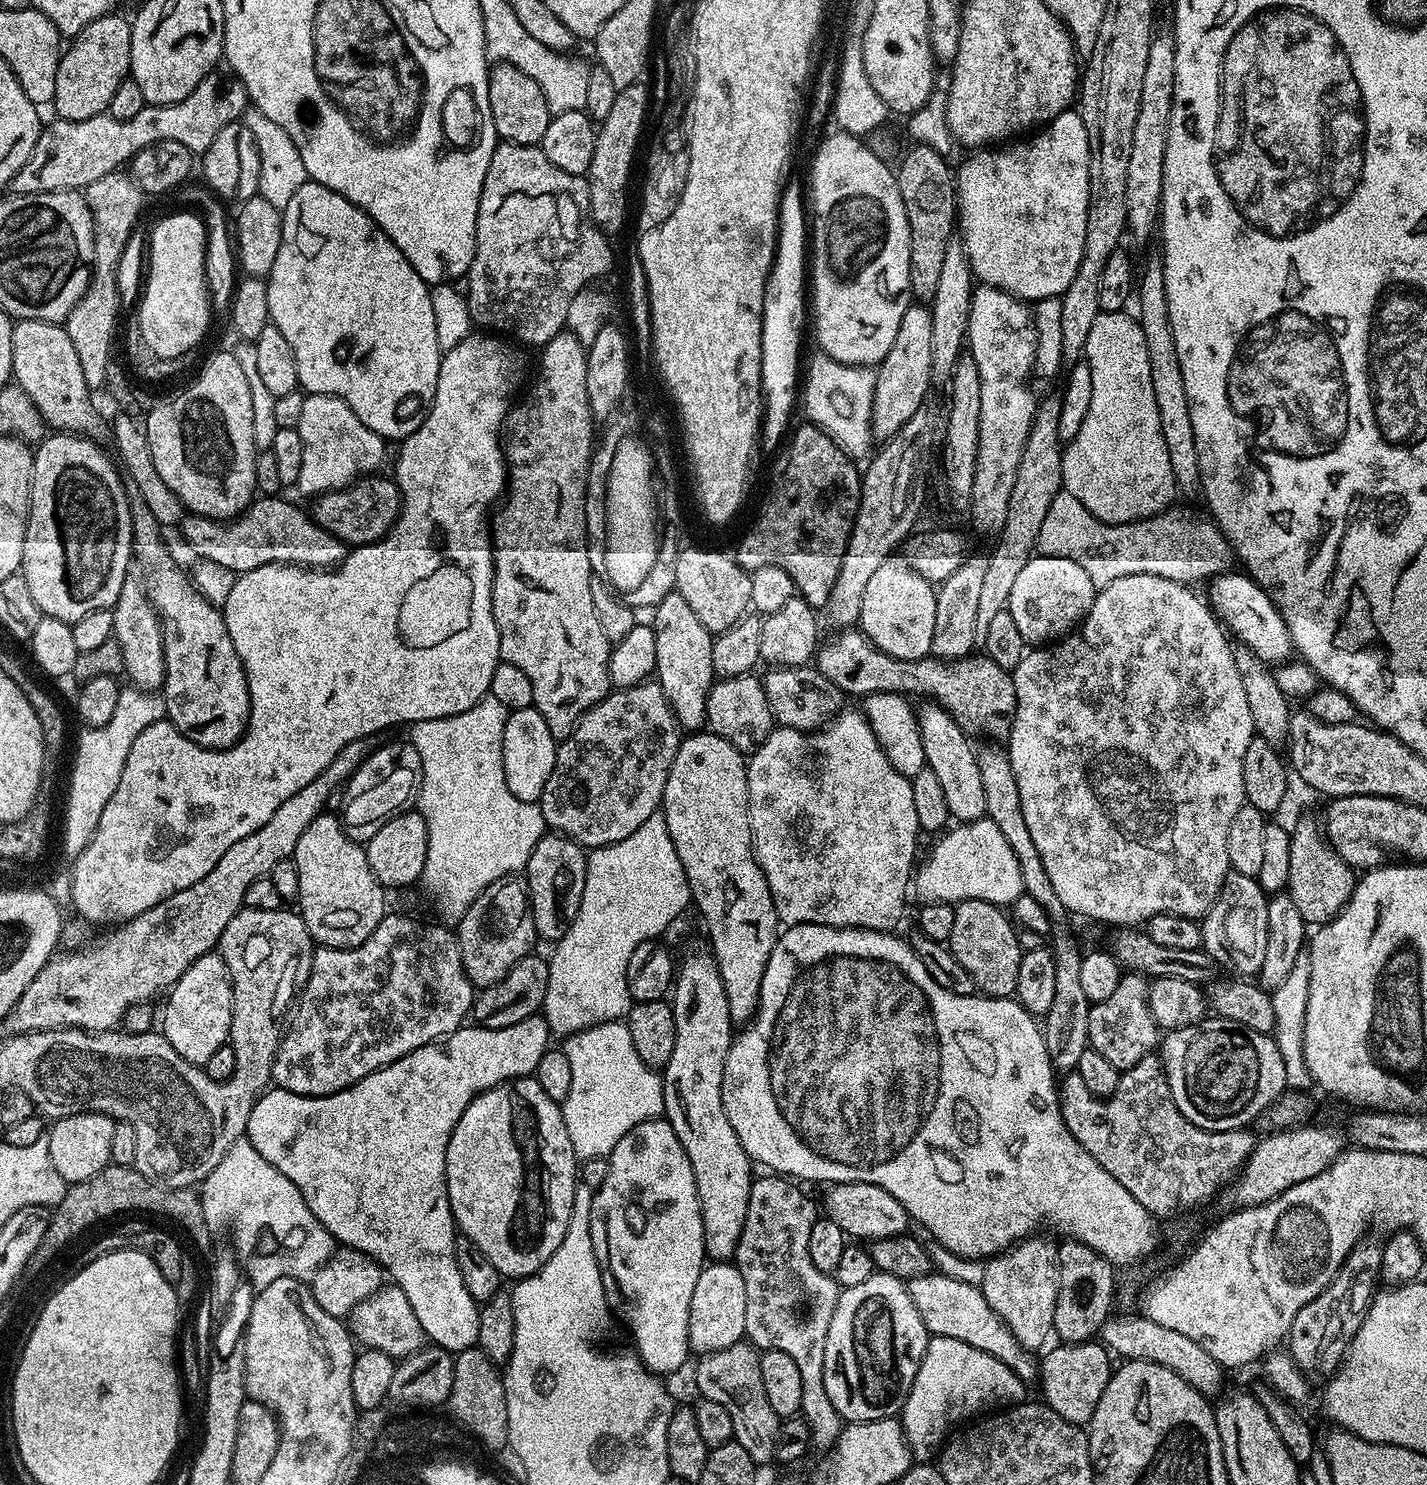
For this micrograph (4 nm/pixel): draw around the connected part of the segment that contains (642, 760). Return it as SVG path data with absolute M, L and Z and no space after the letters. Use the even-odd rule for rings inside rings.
M645 682L635 684L629 688L618 688L609 691L605 700L599 700L592 709L585 712L579 720L576 721L576 729L565 738L559 741L556 749L556 761L554 762L554 770L550 770L550 778L546 778L546 786L542 790L538 805L541 810L543 823L551 829L553 833L561 836L569 836L571 840L583 846L585 849L605 848L607 844L617 844L622 842L622 838L630 838L630 834L634 834L634 830L638 830L638 826L642 826L642 822L646 822L646 818L657 815L658 809L661 807L664 799L664 787L666 786L666 778L670 774L670 766L676 757L676 751L680 748L682 739L682 729L676 722L676 716L672 713L670 702L666 698L666 694L662 690L662 686L658 682Z

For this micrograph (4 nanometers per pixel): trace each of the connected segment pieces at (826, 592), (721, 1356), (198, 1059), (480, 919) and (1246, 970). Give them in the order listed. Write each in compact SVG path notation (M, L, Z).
M812 422L793 431L790 436L792 445L788 448L788 461L780 472L780 481L772 492L772 497L764 504L760 517L752 524L752 529L740 540L734 549L734 555L745 572L751 574L762 566L778 566L794 578L797 593L811 608L822 610L830 598L830 590L834 590L834 582L838 578L838 570L842 570L842 558L846 554L848 539L854 526L854 518L860 505L860 486L862 472L855 468L853 461L828 436L825 429Z
M741 1342L726 1350L710 1352L699 1357L696 1364L696 1388L703 1399L718 1402L734 1422L735 1443L750 1454L758 1466L764 1466L771 1456L777 1455L776 1442L780 1438L781 1417L772 1405L762 1382L761 1353L751 1343Z
M213 950L208 952L202 958L198 958L182 974L182 978L172 985L167 993L168 1005L164 1008L164 1028L162 1035L164 1039L186 1058L189 1066L203 1066L218 1050L218 1046L229 1043L228 1035L230 1034L230 1022L232 1021L232 979L230 970L226 970L226 962L220 957L219 951Z
M505 878L486 886L486 890L474 898L455 929L456 938L460 941L462 966L469 982L477 989L483 990L506 978L512 967L533 951L532 943L537 943L528 886L523 879L518 879Z
M1229 871L1210 910L1202 917L1202 951L1214 958L1217 969L1240 978L1259 977L1266 941L1270 938L1269 893L1262 890L1255 876Z

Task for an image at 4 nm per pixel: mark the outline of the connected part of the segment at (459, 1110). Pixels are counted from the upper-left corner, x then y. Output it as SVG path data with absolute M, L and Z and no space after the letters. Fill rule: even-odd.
M540 1014L526 1018L522 1022L514 1022L514 1026L506 1026L505 1028L468 1027L461 1026L455 1032L451 1032L447 1038L435 1044L422 1046L418 1050L398 1058L393 1064L379 1068L374 1074L362 1078L349 1088L343 1088L341 1092L335 1092L329 1096L299 1096L293 1092L287 1092L285 1088L269 1087L250 1110L246 1133L246 1139L254 1146L254 1150L258 1150L258 1154L262 1154L262 1158L266 1158L266 1162L270 1162L278 1170L282 1170L282 1174L286 1174L286 1178L290 1178L290 1182L294 1182L294 1186L298 1186L306 1206L310 1206L314 1218L318 1218L318 1222L322 1222L322 1226L326 1226L333 1241L339 1242L343 1247L353 1248L372 1257L390 1277L391 1283L402 1289L406 1298L410 1298L410 1306L414 1306L414 1314L418 1318L418 1322L422 1322L425 1337L435 1347L444 1348L453 1354L467 1348L477 1347L480 1309L478 1301L470 1298L470 1290L466 1290L466 1282L462 1282L462 1273L459 1272L456 1261L458 1229L456 1221L452 1219L452 1211L448 1201L446 1146L450 1142L450 1134L454 1134L454 1126L458 1126L458 1118L462 1118L466 1106L470 1106L470 1102L475 1096L490 1091L494 1086L504 1083L505 1080L517 1080L520 1076L532 1076L542 1054L550 1047L548 1024L543 1015Z

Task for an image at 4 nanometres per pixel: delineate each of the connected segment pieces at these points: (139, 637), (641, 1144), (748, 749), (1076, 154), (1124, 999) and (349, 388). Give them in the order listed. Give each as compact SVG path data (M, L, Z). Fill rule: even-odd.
M130 574L122 582L122 594L111 609L114 614L114 639L122 646L124 676L144 692L156 692L164 687L164 635L160 618L150 602L144 581L139 575Z
M664 1118L647 1120L634 1126L634 1130L627 1132L606 1159L606 1182L602 1182L602 1186L592 1194L590 1234L594 1238L600 1238L604 1232L604 1248L608 1251L606 1268L611 1283L612 1280L616 1283L616 1288L624 1299L624 1320L628 1323L636 1355L649 1372L655 1372L664 1378L667 1377L667 1372L678 1371L690 1357L690 1298L694 1295L698 1274L702 1274L706 1263L702 1214L694 1170L690 1166L690 1158L686 1158L682 1142L678 1142L674 1130Z
M759 675L735 676L729 680L717 679L706 702L707 727L716 736L726 738L742 753L751 754L773 730L774 721L770 702L766 700L764 681Z
M1069 110L1058 114L1049 123L1043 125L1039 131L1027 138L1017 139L1007 146L980 150L971 156L974 157L966 161L960 169L958 167L955 169L954 187L956 189L956 211L958 213L958 240L966 250L966 258L972 267L973 277L981 285L989 288L1001 288L1003 292L1009 292L1010 295L1017 296L1025 302L1037 302L1063 296L1064 291L1070 286L1070 282L1074 282L1074 274L1078 274L1082 250L1086 246L1086 214L1090 202L1090 142L1086 134L1086 122L1082 122L1079 111Z
M1125 971L1110 998L1102 998L1102 1002L1092 1004L1088 1043L1115 1068L1123 1070L1138 1066L1142 1058L1157 1051L1162 1039L1161 1029L1148 1009L1149 983L1149 977L1138 972Z
M308 180L290 198L290 202L283 208L282 215L282 246L278 246L278 258L274 258L274 266L268 271L266 283L268 285L268 319L290 342L294 350L294 362L298 362L298 382L300 388L308 394L322 394L323 396L337 396L370 430L374 430L385 441L399 442L405 440L422 422L426 422L430 406L434 402L434 394L438 386L438 370L442 349L438 342L437 327L435 325L434 307L431 305L431 287L410 266L410 262L394 246L394 242L387 236L371 218L358 206L354 206L342 194L322 186L317 180Z

